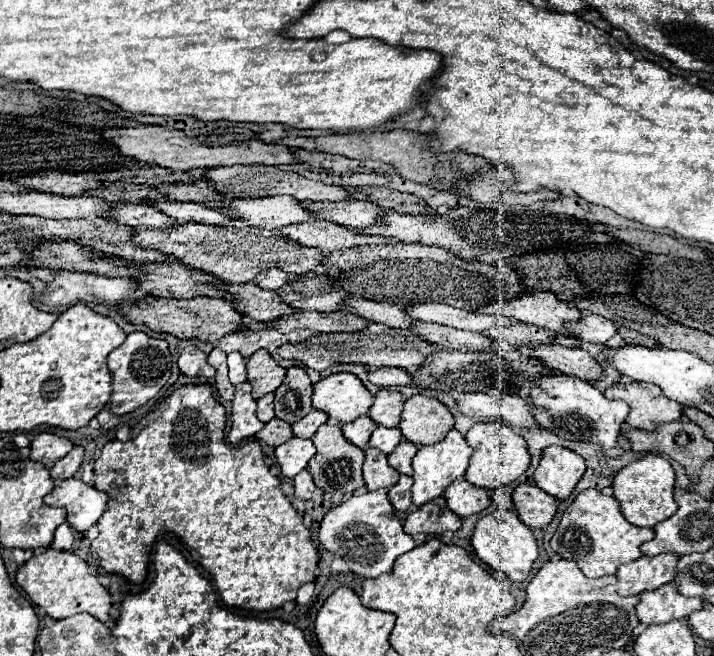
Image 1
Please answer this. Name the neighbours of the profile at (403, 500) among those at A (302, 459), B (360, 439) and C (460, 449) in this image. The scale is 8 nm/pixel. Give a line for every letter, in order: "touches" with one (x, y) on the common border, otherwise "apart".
A: apart
B: apart
C: touches (410, 492)

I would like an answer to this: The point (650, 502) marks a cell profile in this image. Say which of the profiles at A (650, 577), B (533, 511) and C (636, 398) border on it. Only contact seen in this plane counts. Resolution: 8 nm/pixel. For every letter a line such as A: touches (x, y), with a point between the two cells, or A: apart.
A: apart
B: apart
C: apart

